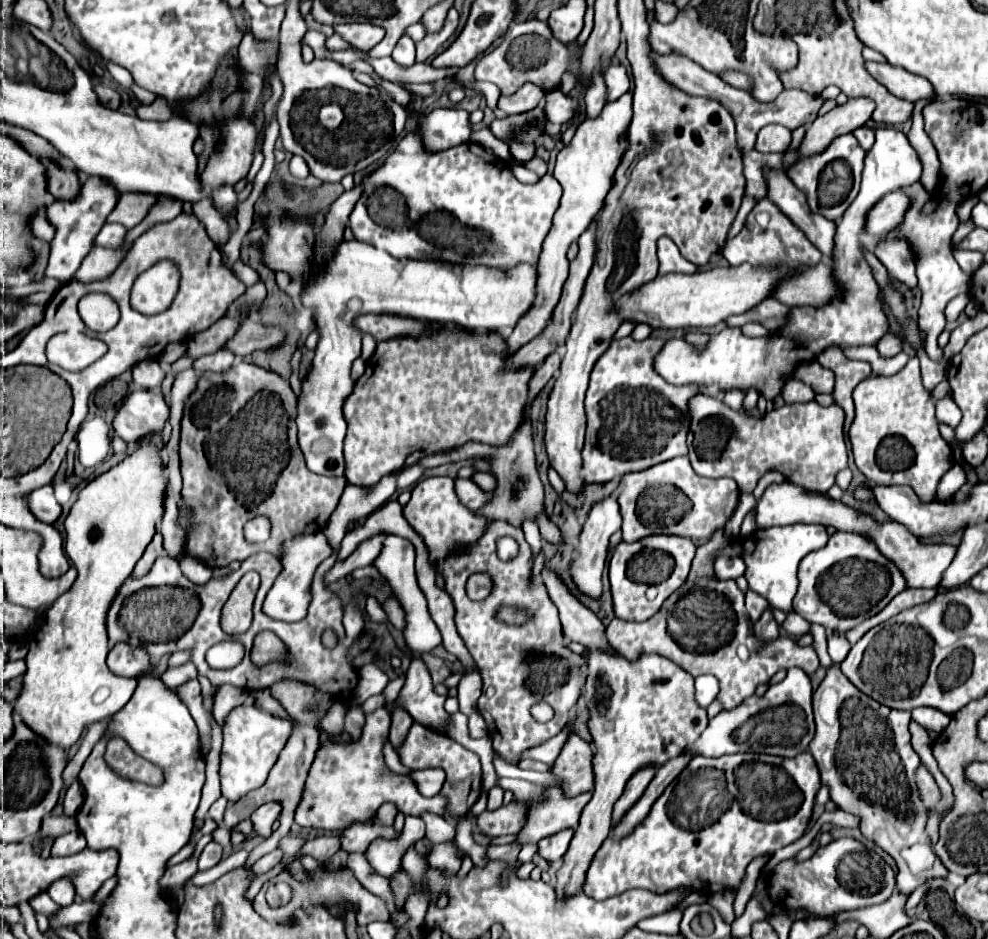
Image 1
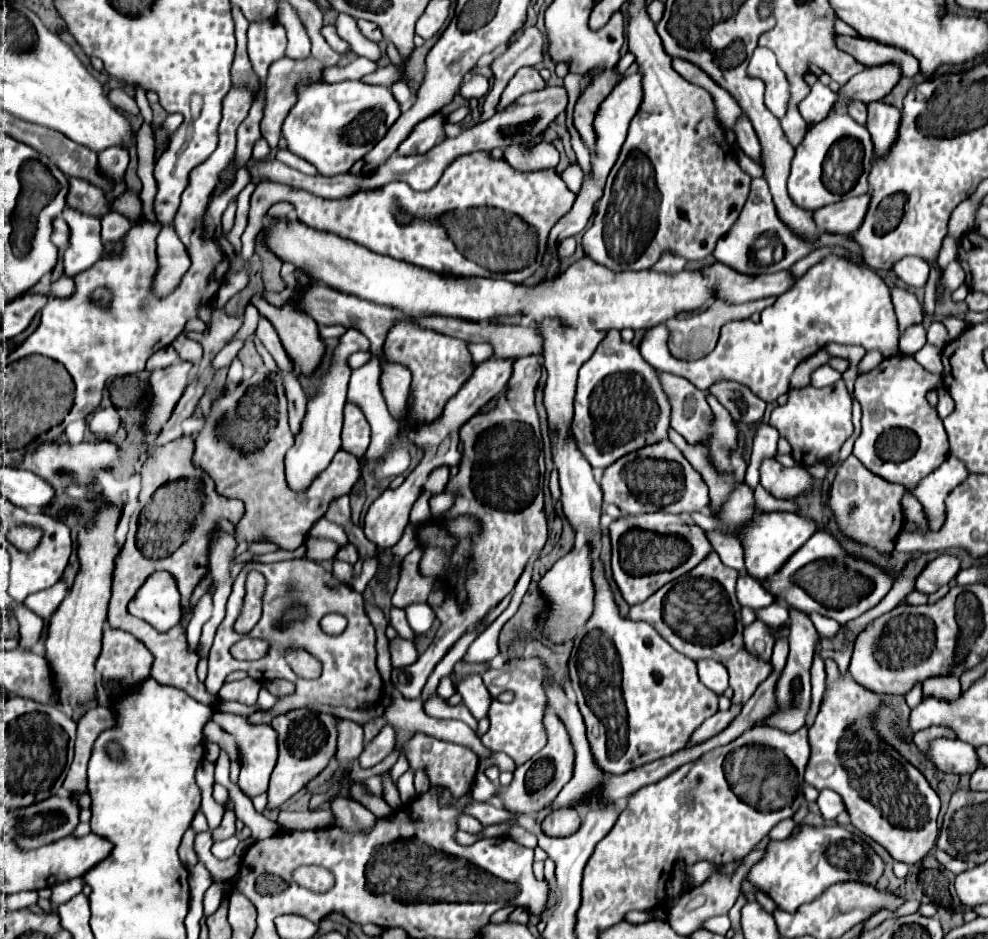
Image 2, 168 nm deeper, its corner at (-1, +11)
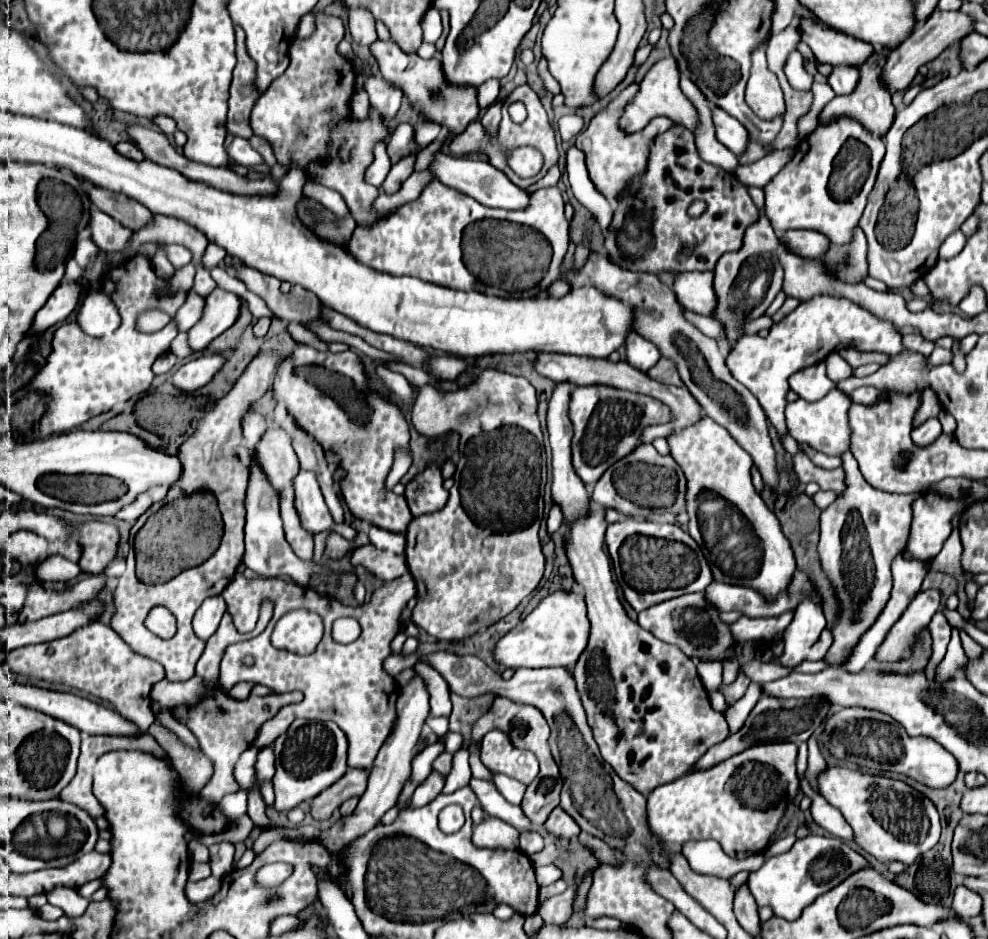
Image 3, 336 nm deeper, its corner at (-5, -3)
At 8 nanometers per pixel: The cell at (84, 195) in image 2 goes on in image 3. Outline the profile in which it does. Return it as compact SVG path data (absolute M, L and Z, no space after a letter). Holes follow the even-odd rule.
M92 212L90 230L92 230L92 240L96 242L96 246L102 252L110 254L110 252L126 252L128 250L132 230L120 226L120 222L114 222L106 214Z

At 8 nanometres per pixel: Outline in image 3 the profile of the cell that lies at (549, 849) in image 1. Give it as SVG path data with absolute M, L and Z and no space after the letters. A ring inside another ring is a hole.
M556 806L556 808L552 810L552 814L548 816L546 828L548 828L552 834L564 838L564 840L572 840L572 838L576 838L576 836L580 834L580 826L576 826L574 818L572 818L570 814L566 814L560 806Z

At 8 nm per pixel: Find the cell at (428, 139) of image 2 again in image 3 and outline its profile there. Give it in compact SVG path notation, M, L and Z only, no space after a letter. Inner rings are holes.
M404 158L404 162L396 162L392 164L382 188L386 194L394 194L398 192L398 188L402 186L402 182L412 174L412 166L414 166L414 160L416 158Z

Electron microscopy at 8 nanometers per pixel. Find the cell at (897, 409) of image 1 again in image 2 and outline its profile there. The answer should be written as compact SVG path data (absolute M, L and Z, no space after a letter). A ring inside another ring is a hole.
M896 354L856 380L854 396L862 404L862 432L854 442L854 456L880 478L914 490L948 456L948 438L938 412L926 400L928 390L942 378L924 370L914 356Z

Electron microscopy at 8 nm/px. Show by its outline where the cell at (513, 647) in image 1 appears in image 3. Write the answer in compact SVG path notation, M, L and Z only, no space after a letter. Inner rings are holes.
M500 730L488 732L488 734L482 738L480 746L482 746L482 762L484 762L484 766L486 766L492 774L506 774L506 776L510 776L510 778L520 780L522 784L530 784L530 782L536 778L536 774L538 774L536 756L534 756L532 752L516 750L516 748L508 742L508 736L506 736L504 732L500 732Z

